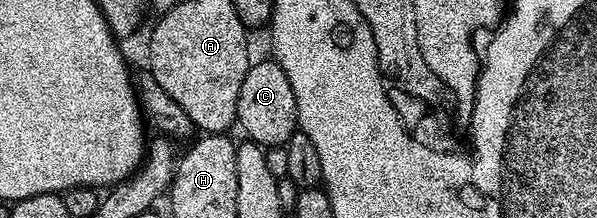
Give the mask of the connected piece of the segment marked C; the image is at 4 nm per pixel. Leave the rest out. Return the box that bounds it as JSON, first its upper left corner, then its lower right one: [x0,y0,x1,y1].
[236,59,297,148]

